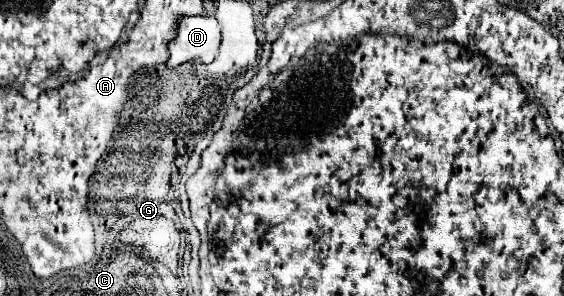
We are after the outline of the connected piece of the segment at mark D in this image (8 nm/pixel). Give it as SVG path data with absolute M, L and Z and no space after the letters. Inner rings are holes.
M187 16L179 20L177 36L171 40L169 48L175 48L167 60L169 68L201 58L211 62L217 56L221 44L221 28L213 16Z

